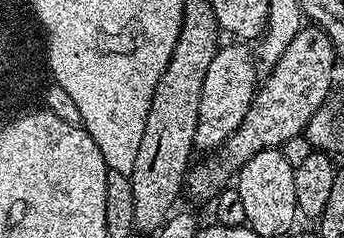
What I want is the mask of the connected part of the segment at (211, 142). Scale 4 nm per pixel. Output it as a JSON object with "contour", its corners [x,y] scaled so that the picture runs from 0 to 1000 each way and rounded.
{"contour":[[[715,176],[648,181],[637,197],[628,244],[605,277],[605,311],[593,311],[593,366],[581,378],[581,496],[570,513],[567,626],[619,630],[634,622],[709,513],[709,479],[721,479],[721,445],[733,445],[733,412],[756,349],[750,269],[727,223],[730,189]]]}

